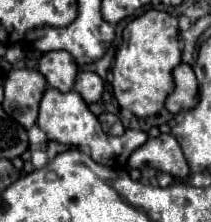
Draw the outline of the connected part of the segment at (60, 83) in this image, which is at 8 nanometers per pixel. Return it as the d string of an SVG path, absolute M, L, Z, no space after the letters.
M51 50L41 56L39 72L45 76L49 86L69 92L77 76L77 64L65 50Z

